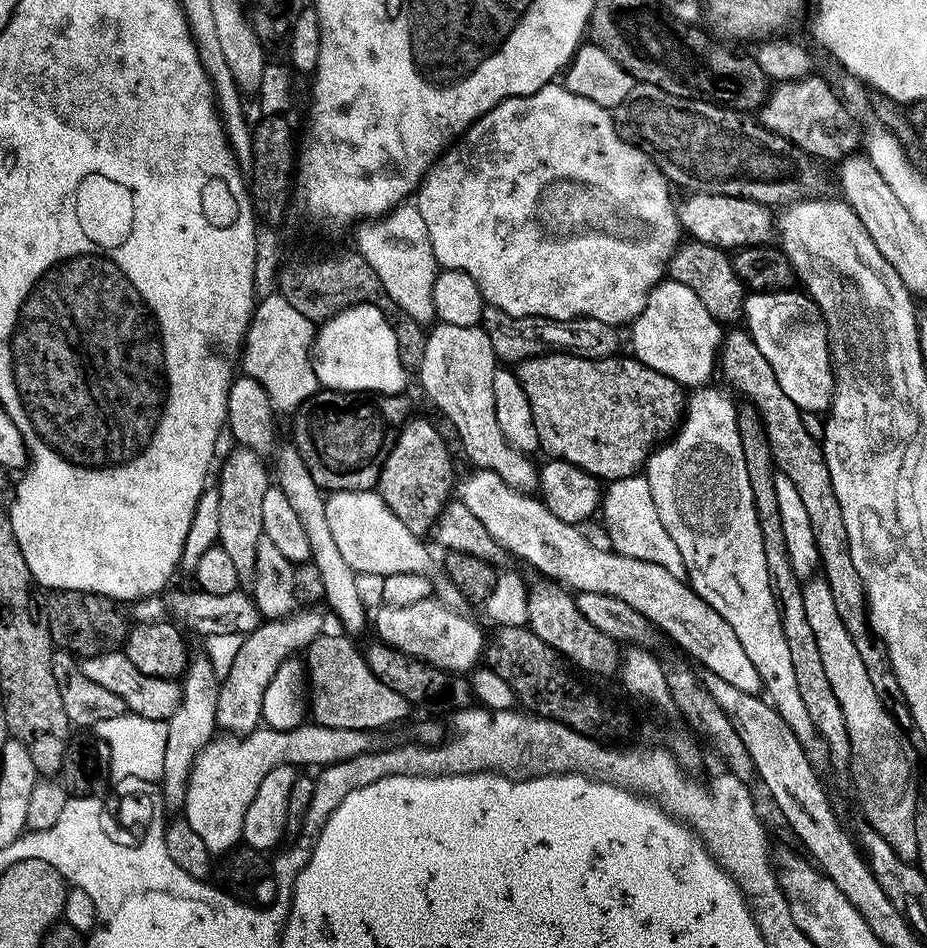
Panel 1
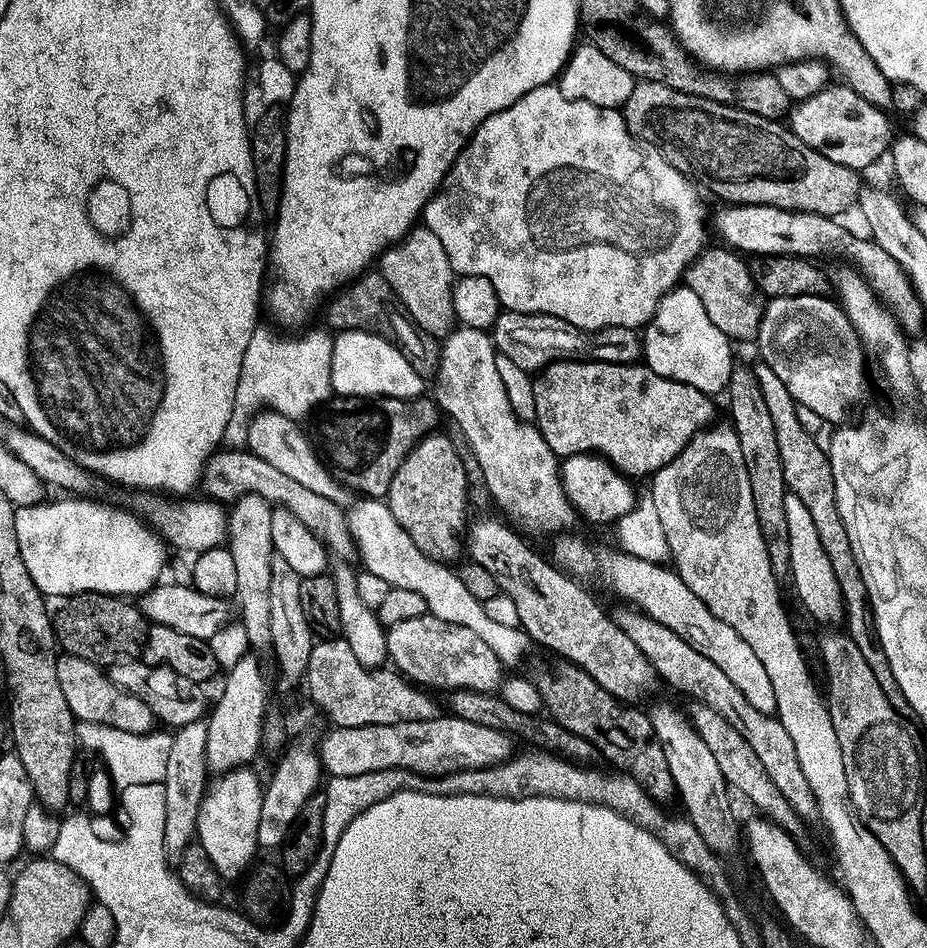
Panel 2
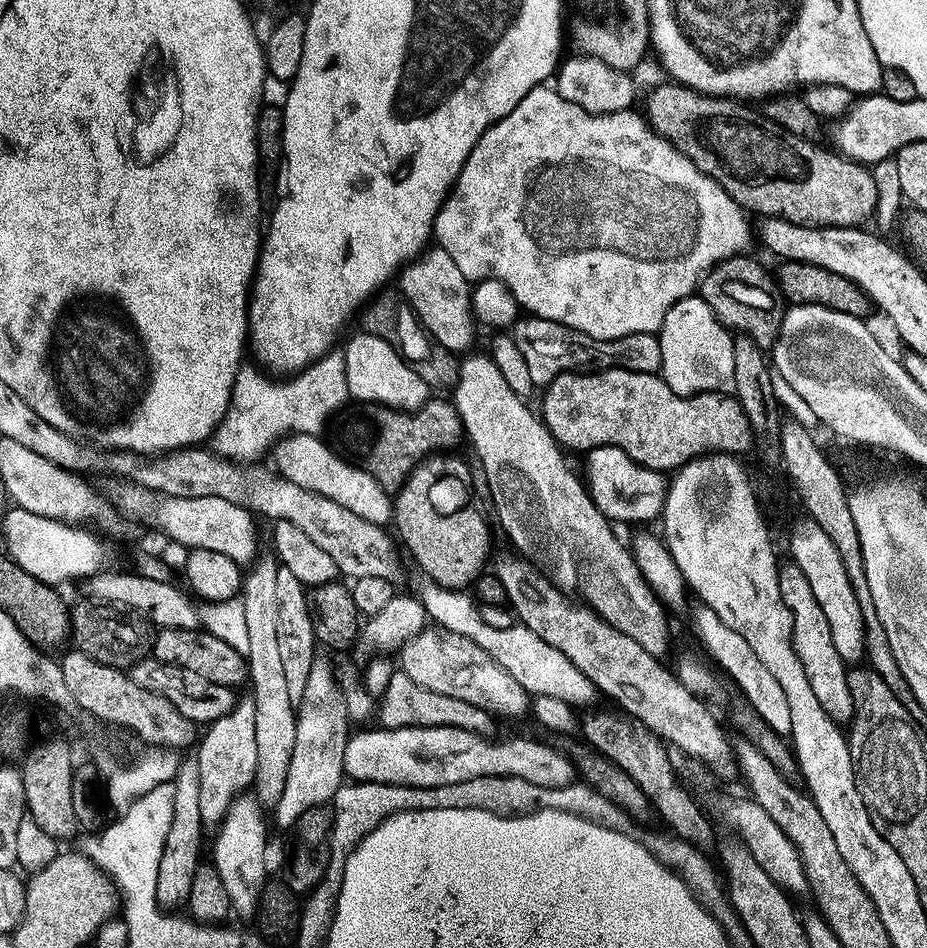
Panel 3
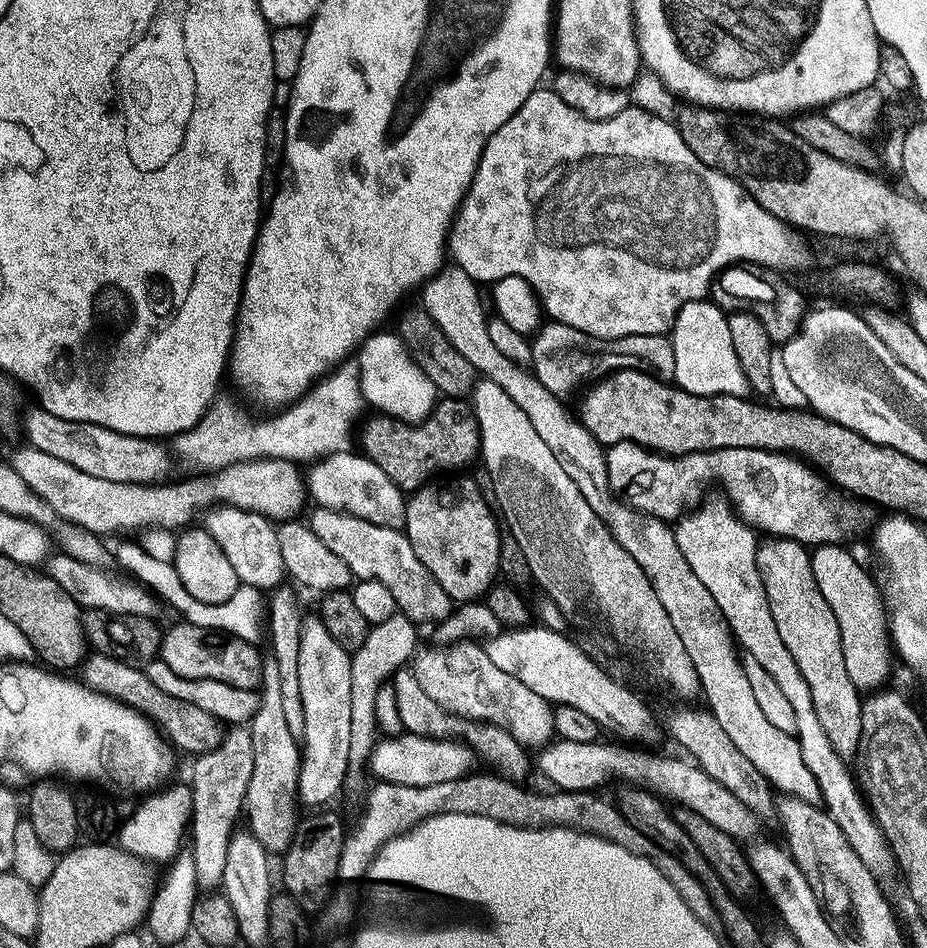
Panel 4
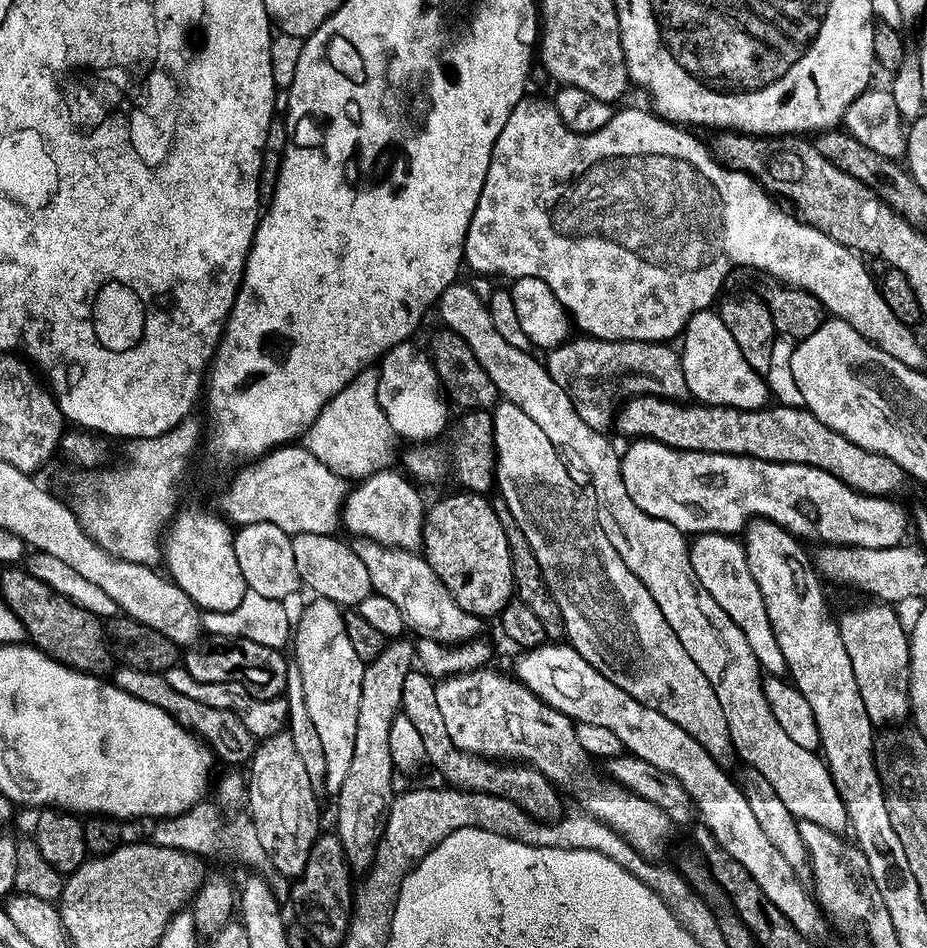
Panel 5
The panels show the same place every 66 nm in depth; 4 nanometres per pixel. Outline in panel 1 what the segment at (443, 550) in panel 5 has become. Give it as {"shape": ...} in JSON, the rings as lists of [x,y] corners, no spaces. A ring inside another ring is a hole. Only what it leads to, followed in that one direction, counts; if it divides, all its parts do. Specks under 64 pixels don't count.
{"shape":[[[412,420],[399,429],[400,432],[387,449],[384,465],[380,467],[379,487],[386,506],[410,531],[425,534],[433,529],[437,517],[449,503],[448,491],[453,491],[452,456],[444,436],[428,420]]]}

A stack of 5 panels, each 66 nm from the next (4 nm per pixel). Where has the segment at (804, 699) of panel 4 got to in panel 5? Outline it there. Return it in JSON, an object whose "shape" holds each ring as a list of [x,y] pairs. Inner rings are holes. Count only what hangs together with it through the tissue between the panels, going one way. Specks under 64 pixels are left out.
{"shape":[[[701,532],[691,541],[688,557],[700,585],[710,594],[710,598],[714,598],[714,602],[718,602],[718,606],[722,606],[722,610],[726,610],[726,614],[730,614],[738,630],[746,634],[746,642],[750,642],[750,650],[754,650],[754,658],[761,669],[770,676],[784,676],[788,671],[786,658],[779,649],[768,620],[758,583],[754,582],[750,567],[747,566],[743,543],[732,534]]]}

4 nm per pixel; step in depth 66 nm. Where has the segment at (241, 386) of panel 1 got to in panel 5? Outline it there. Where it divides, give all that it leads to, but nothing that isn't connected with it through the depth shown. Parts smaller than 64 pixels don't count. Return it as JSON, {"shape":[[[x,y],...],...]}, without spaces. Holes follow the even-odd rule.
{"shape":[[[391,469],[373,471],[347,493],[341,523],[359,538],[368,538],[386,546],[415,551],[422,543],[426,509],[416,487],[405,475]]]}

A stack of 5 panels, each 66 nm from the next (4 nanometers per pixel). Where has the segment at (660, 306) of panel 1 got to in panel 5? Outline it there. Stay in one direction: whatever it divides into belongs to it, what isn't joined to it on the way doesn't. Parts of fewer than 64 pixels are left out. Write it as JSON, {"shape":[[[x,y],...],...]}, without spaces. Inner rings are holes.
{"shape":[[[712,310],[695,312],[688,319],[688,325],[684,327],[683,340],[684,345],[679,346],[678,353],[689,397],[695,398],[702,404],[724,404],[728,408],[765,407],[767,400],[764,399],[769,399],[770,396],[770,389],[765,377],[761,373],[755,372],[750,366],[750,362],[746,362],[742,350],[738,350],[738,342],[734,342],[734,334],[730,334],[730,330],[726,330],[720,315]]]}

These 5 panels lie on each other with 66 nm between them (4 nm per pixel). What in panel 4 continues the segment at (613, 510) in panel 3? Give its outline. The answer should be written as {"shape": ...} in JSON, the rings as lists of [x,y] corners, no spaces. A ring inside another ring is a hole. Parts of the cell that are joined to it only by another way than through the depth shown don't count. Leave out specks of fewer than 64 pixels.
{"shape":[[[623,440],[607,449],[604,461],[612,495],[635,512],[645,512],[665,522],[675,521],[685,510],[699,505],[704,487],[717,480],[728,491],[727,499],[736,515],[753,529],[769,532],[768,536],[772,538],[796,540],[805,546],[839,545],[844,540],[843,536],[850,535],[856,524],[855,506],[835,500],[824,489],[825,481],[805,461],[791,454],[757,448],[723,448],[713,452],[692,452],[688,456],[661,456],[658,452],[649,452],[647,448]]]}

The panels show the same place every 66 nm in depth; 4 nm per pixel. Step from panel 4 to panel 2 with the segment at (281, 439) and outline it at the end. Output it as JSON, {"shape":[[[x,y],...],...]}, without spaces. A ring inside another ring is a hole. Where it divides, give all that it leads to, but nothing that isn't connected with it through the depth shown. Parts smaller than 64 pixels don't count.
{"shape":[[[258,326],[246,346],[235,391],[235,406],[227,423],[225,443],[243,447],[248,440],[248,424],[256,412],[268,409],[295,420],[302,420],[312,410],[326,404],[333,395],[331,360],[335,337],[323,327],[300,336],[280,338],[270,329]],[[321,328],[321,329],[320,329]]]}

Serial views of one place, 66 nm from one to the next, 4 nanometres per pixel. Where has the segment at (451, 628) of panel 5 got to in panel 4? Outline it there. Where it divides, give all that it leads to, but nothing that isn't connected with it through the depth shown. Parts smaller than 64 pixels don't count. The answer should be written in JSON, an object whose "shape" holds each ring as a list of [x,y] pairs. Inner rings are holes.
{"shape":[[[319,506],[314,510],[308,518],[309,528],[350,567],[355,579],[382,582],[394,596],[397,609],[416,624],[426,621],[438,624],[448,620],[453,614],[453,601],[420,562],[410,545],[407,533],[401,529],[376,525],[341,510]]]}

